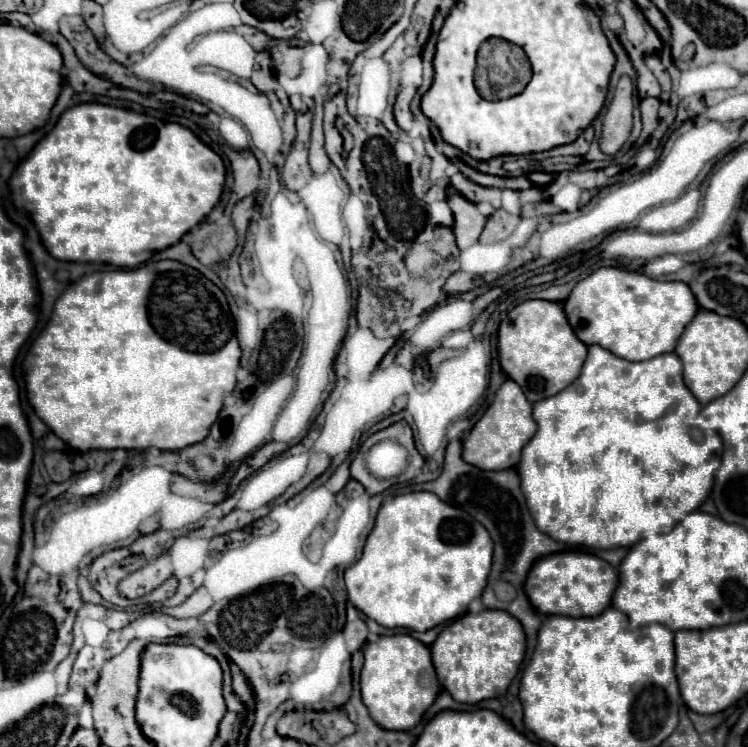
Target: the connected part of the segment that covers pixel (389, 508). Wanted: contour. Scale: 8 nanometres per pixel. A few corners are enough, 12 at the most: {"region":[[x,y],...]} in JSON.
{"region":[[431,492],[381,504],[347,598],[415,632],[467,612],[489,532]]}

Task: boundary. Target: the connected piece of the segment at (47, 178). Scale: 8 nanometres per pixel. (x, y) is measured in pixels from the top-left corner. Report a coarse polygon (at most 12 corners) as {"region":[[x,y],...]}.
{"region":[[77,104],[9,178],[67,262],[137,268],[217,204],[191,130]]}

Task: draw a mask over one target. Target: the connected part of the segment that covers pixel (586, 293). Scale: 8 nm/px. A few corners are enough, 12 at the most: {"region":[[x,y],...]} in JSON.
{"region":[[599,268],[563,308],[583,344],[631,362],[673,352],[687,284]]}

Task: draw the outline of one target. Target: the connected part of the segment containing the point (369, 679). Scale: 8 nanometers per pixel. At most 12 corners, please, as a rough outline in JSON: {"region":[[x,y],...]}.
{"region":[[367,642],[361,698],[385,730],[411,730],[441,690],[429,648]]}

